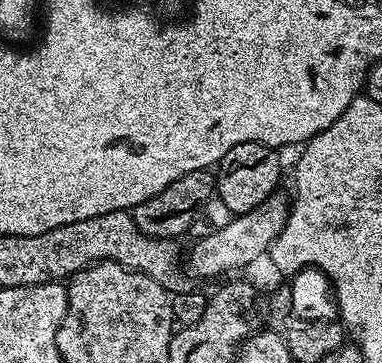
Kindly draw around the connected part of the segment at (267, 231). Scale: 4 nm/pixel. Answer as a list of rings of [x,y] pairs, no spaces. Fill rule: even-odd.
[[[273,196],[250,212],[229,217],[225,226],[215,227],[211,231],[213,234],[208,234],[193,244],[192,251],[186,254],[187,269],[197,279],[212,278],[227,270],[240,270],[243,266],[258,261],[263,254],[265,257],[271,251],[274,240],[284,231],[289,209],[289,203],[285,199],[283,202],[280,196]]]

